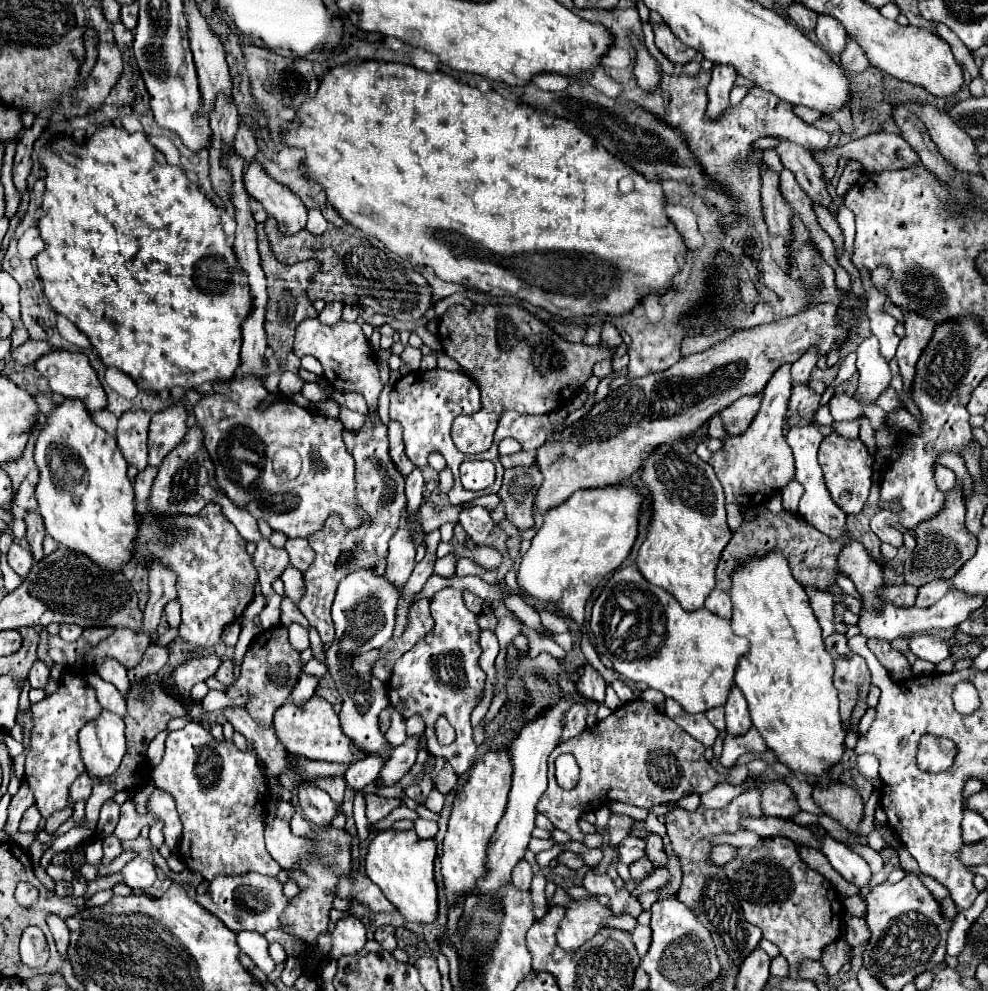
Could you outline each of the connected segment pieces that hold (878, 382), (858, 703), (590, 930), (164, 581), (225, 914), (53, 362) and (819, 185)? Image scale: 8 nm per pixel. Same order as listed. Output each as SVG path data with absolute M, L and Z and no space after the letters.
M869 335L859 345L857 371L859 371L857 393L863 395L867 403L879 397L887 389L891 381L891 369L889 369L889 363L879 355L879 343L875 335Z
M833 633L825 639L825 649L835 663L833 683L839 691L839 711L845 731L857 727L859 719L867 711L867 695L871 687L871 675L865 659L847 647L847 637Z
M595 897L567 905L567 915L557 931L557 943L565 951L575 951L605 927L609 913L611 909L607 905L599 905Z
M153 563L149 569L149 589L151 597L143 611L143 627L149 631L157 631L163 607L175 599L175 573L161 563Z
M259 873L251 875L217 875L205 895L197 895L197 903L207 911L217 915L231 931L257 931L267 933L269 929L283 929L281 915L287 909L289 897L283 893L283 883L277 877L267 877Z
M51 351L49 355L43 355L35 367L49 381L55 393L71 399L81 399L89 413L107 409L107 395L87 355Z
M777 139L777 141L779 145L775 147L775 151L781 157L783 165L795 173L801 189L813 201L819 201L821 205L831 209L831 197L825 191L825 181L821 179L821 167L813 159L813 155L805 147L799 147L797 143L791 143L787 139Z

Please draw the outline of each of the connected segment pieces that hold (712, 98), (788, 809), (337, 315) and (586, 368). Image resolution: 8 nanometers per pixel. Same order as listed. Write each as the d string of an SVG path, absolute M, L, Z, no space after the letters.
M715 65L711 69L711 83L707 87L709 105L705 111L705 119L709 123L719 119L719 115L723 115L723 111L729 107L729 91L735 85L735 77L737 77L737 73L733 67Z
M783 779L779 783L763 785L761 793L763 793L761 809L763 809L763 813L767 817L791 819L799 811L795 795L793 795L793 791L787 787L787 783Z
M327 303L325 305L325 309L319 313L319 321L321 323L327 323L327 325L331 325L331 323L339 323L341 321L341 313L343 313L343 303Z
M453 305L439 319L439 341L443 351L455 359L463 373L469 375L481 389L481 409L475 415L461 415L453 421L451 437L457 449L465 455L475 455L487 451L493 443L493 433L497 429L503 411L519 411L523 415L547 415L563 405L567 405L583 387L583 383L593 375L593 365L603 359L613 359L615 349L609 345L585 345L571 343L557 335L543 319L529 313L521 305L473 305L467 309L463 305Z

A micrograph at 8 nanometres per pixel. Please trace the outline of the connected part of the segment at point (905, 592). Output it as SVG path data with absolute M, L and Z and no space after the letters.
M889 585L887 589L883 589L883 595L887 595L887 599L891 603L897 603L901 607L911 607L917 599L919 589L913 585Z

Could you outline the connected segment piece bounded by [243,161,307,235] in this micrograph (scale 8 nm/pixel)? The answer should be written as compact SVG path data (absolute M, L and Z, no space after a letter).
M253 161L243 173L247 193L263 203L265 211L277 219L283 235L295 235L307 225L307 207L297 195L287 191L285 185L267 177L257 161Z

